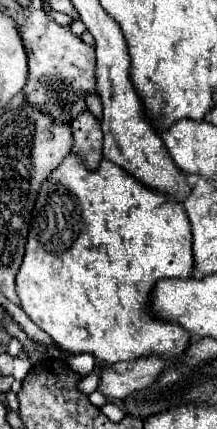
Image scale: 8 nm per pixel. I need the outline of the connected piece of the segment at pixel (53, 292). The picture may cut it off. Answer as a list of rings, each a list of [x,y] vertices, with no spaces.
[[[70,152],[38,192],[24,262],[16,276],[16,294],[32,322],[50,334],[62,350],[90,352],[110,364],[150,352],[174,358],[186,350],[190,336],[182,326],[150,316],[148,296],[160,278],[190,278],[192,266],[192,228],[182,202],[146,188],[110,160],[102,158],[96,170],[88,170],[80,156]]]

